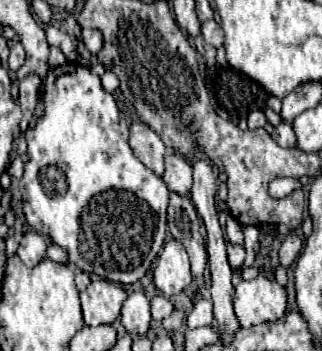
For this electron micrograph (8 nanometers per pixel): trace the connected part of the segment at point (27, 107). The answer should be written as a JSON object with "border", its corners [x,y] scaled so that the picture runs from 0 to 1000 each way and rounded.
{"border":[[[99,208],[75,231],[59,236],[59,293],[68,305],[71,333],[59,353],[59,376],[78,373],[106,333],[106,299],[118,282],[118,254],[130,242],[130,225]]]}

